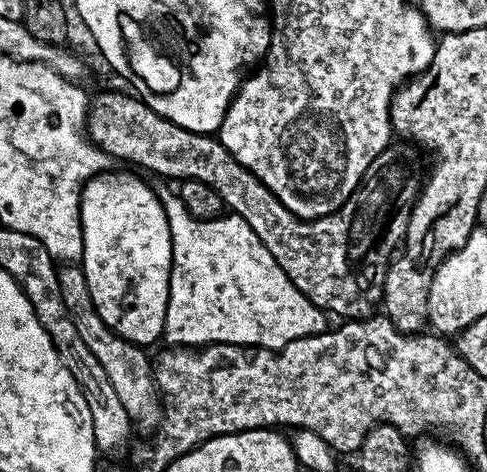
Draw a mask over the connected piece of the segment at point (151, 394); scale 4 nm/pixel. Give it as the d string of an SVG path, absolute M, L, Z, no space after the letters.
M66 263L58 269L58 282L60 283L60 295L64 299L64 307L68 307L68 315L72 315L72 323L76 323L76 332L80 339L84 339L84 344L92 355L96 355L96 360L100 367L104 367L104 375L108 375L108 383L112 383L112 388L116 390L116 396L120 398L120 403L124 403L124 411L128 411L131 422L147 431L158 428L162 421L162 398L156 392L156 373L152 368L152 361L146 358L145 348L142 345L133 345L126 337L116 335L100 319L96 307L92 303L92 295L88 295L88 279L84 279L84 271L77 264Z

